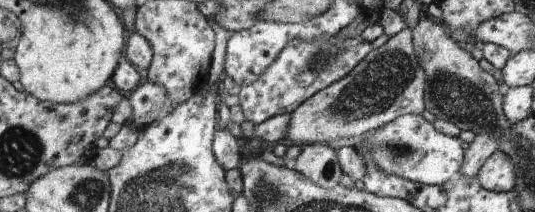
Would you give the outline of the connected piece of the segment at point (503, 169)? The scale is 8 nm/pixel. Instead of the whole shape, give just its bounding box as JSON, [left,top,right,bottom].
[477,151,518,192]

